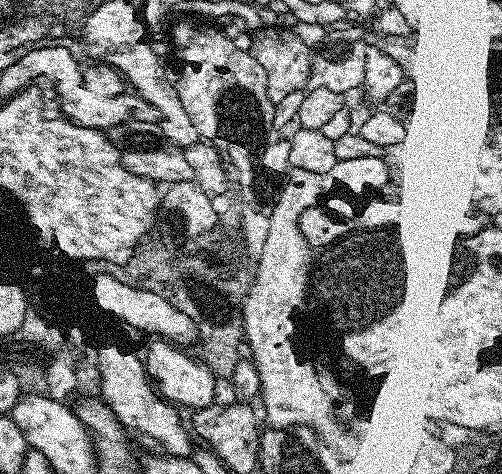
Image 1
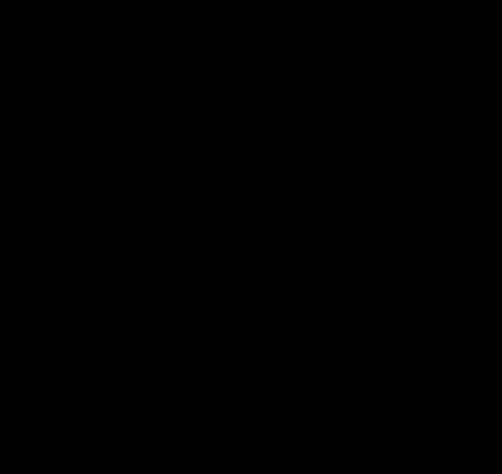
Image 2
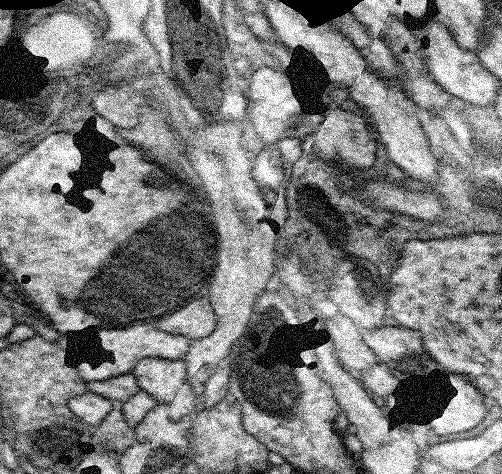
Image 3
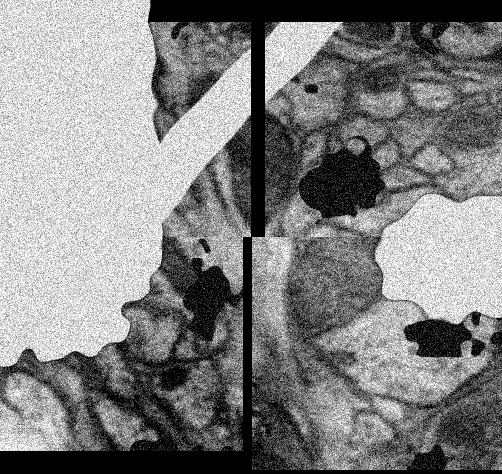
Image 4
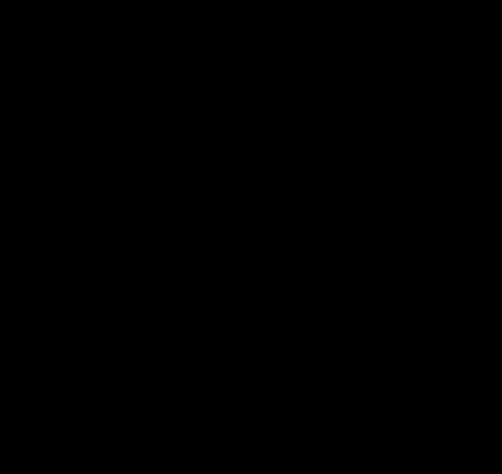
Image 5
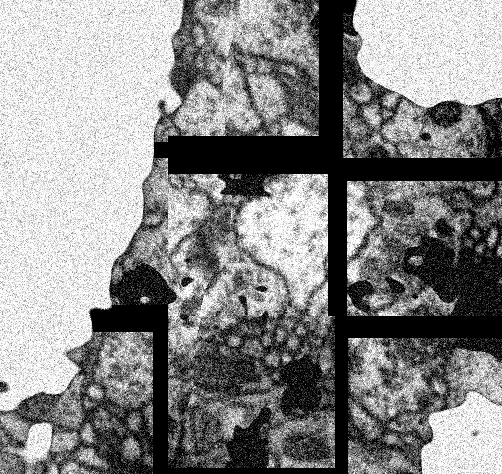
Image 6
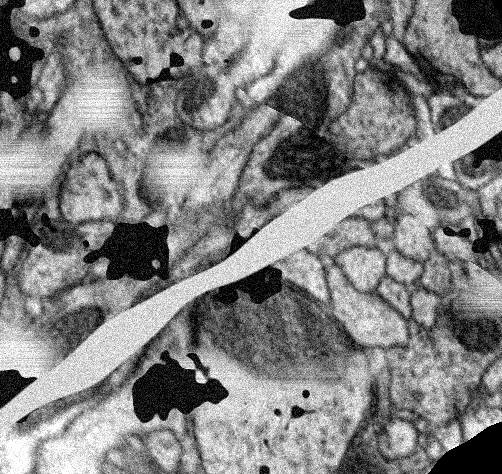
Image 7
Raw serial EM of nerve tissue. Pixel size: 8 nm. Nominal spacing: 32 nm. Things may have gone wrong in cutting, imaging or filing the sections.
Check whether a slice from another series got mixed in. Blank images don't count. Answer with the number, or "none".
6

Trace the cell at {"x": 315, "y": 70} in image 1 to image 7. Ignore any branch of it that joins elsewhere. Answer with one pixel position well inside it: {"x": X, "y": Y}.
{"x": 432, "y": 204}

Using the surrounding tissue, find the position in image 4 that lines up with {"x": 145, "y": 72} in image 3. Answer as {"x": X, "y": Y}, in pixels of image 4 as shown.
{"x": 343, "y": 465}

